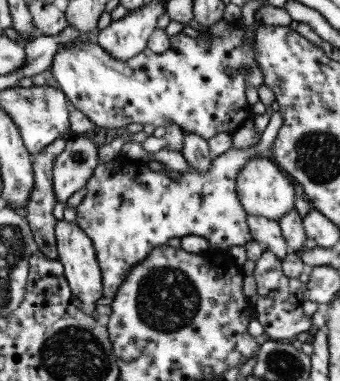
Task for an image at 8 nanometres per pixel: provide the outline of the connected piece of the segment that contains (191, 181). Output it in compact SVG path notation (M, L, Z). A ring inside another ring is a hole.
M274 107L270 113L268 124L265 129L261 132L259 141L250 148L246 150L241 150L239 148L236 150L235 148L229 148L227 151L224 151L217 157L212 156L211 163L208 165L207 171L205 173L196 172L192 167L188 165L186 170L183 172L179 172L179 176L177 180L172 180L170 176L164 171L151 170L147 167L147 164L142 162L133 162L129 160L125 160L120 155L113 157L107 162L101 162L99 159L97 160L97 165L94 167L90 178L86 181L86 185L84 188L86 189L86 194L84 194L84 198L82 198L82 202L78 204L76 207L76 224L78 224L78 228L82 229L82 232L86 234L92 241L92 247L94 247L94 251L96 252L96 261L98 264L99 272L101 273L101 283L102 283L102 292L101 296L104 298L110 298L114 296L114 293L117 291L118 285L122 282L122 279L125 279L125 274L129 273L140 260L144 260L146 256L148 256L148 252L152 250L152 248L162 248L162 246L167 246L166 241L171 238L181 239L184 236L192 235L199 236L208 240L210 244L210 252L227 252L232 246L243 246L248 241L251 240L247 225L246 225L246 216L244 213L243 207L240 205L238 201L238 197L236 197L236 182L235 176L237 172L240 170L240 167L247 163L247 160L250 160L252 157L255 157L256 154L262 154L262 152L268 152L272 148L272 143L274 142L275 134L278 132L280 125L281 114Z

